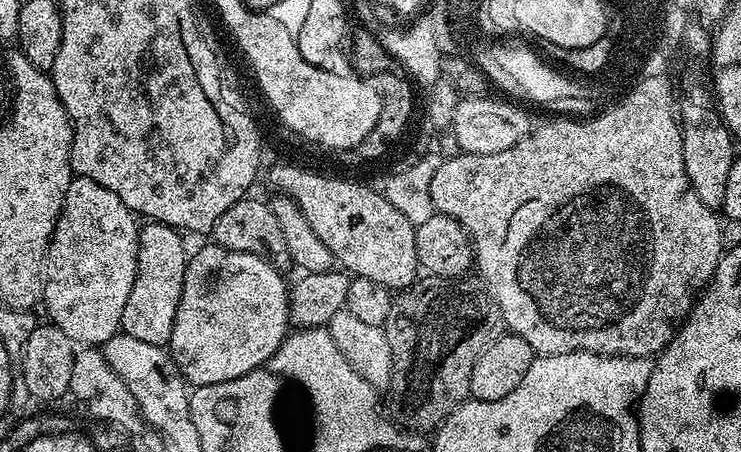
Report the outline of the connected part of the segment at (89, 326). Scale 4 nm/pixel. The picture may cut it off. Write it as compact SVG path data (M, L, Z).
M85 176L73 178L66 190L64 209L48 242L42 297L42 308L48 311L47 319L70 337L73 344L102 346L120 331L122 310L126 307L126 298L130 298L130 286L134 286L139 241L137 217L118 194L110 194L106 186L98 186L98 182Z

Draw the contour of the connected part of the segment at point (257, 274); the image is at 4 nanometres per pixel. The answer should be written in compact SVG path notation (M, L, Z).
M208 242L205 248L191 253L188 268L184 272L182 298L178 302L178 314L174 318L174 330L170 341L170 355L189 385L230 382L267 365L274 350L282 346L285 336L290 331L290 284L289 281L284 281L284 275L281 269L274 267L261 256L226 250L215 242Z

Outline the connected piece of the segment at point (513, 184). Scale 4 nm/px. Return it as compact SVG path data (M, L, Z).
M662 92L662 96L658 98L658 106L648 106L648 108L617 108L611 115L604 119L597 120L595 124L583 125L579 119L573 124L559 123L552 124L548 128L533 127L520 142L511 146L510 150L502 150L502 154L474 154L461 151L458 156L444 158L441 165L438 166L437 173L434 174L433 181L430 184L430 198L434 202L437 213L441 216L449 216L458 221L468 232L468 236L472 239L472 255L474 257L474 268L478 273L479 279L482 281L488 293L494 298L494 302L500 308L500 318L503 327L507 329L513 336L521 336L526 343L532 348L536 356L553 356L554 354L570 354L571 352L593 352L599 356L646 356L655 357L668 343L676 337L676 331L680 329L688 313L692 311L694 301L699 297L700 293L708 287L712 280L712 275L716 272L716 267L720 261L720 257L724 255L725 250L722 244L722 234L720 233L722 220L713 209L707 208L702 202L702 198L698 198L698 194L694 194L694 190L688 187L688 179L686 178L686 162L682 154L682 134L678 123L678 103L669 99L669 92Z

